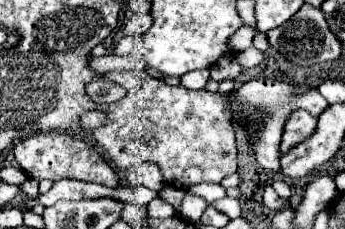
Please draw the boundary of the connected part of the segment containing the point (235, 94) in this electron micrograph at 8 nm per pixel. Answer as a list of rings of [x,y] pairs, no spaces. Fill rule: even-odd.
[[[253,78],[245,82],[241,88],[229,92],[225,98],[227,98],[227,112],[235,122],[245,124],[241,128],[245,130],[247,142],[255,152],[255,160],[267,170],[279,170],[279,158],[281,158],[279,142],[287,116],[297,108],[305,108],[311,116],[319,116],[323,108],[329,106],[329,102],[319,94],[317,88],[299,88],[275,78]]]

